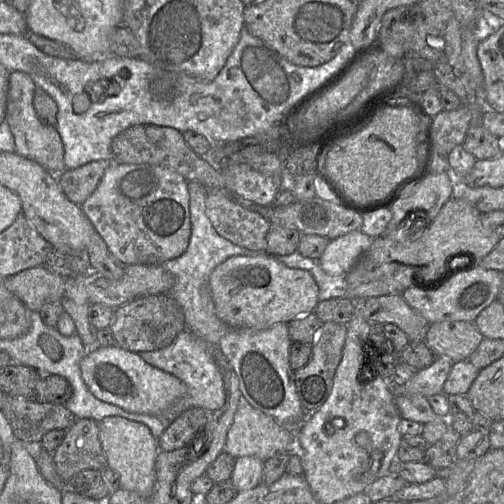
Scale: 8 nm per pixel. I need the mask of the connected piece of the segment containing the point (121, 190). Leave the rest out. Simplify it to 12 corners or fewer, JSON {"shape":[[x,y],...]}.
{"shape":[[113,162],[80,207],[125,265],[163,265],[191,235],[187,180]]}

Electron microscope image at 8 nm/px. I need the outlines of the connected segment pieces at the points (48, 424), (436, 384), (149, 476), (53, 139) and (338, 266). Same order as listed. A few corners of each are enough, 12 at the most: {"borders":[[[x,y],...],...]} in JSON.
{"borders":[[[4,396],[15,437],[40,442],[77,421],[62,404]],[[438,356],[392,394],[424,397],[443,393],[453,362]],[[99,423],[120,488],[150,498],[160,451],[148,426]],[[10,73],[6,120],[15,152],[54,175],[63,172],[56,127],[33,106],[37,86]],[[360,230],[329,240],[318,259],[347,275],[373,238]]]}

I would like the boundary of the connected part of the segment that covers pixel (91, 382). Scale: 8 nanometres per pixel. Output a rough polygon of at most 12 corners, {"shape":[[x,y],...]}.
{"shape":[[118,345],[88,350],[80,370],[96,398],[163,414],[188,391]]}

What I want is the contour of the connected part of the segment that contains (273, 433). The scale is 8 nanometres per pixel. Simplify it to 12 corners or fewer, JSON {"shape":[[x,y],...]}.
{"shape":[[242,399],[224,452],[265,462],[295,436]]}

